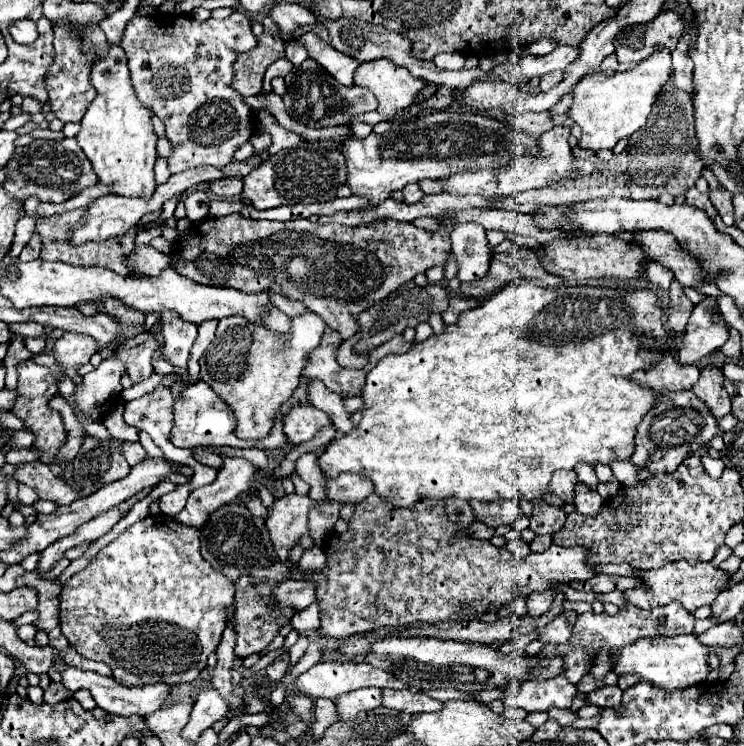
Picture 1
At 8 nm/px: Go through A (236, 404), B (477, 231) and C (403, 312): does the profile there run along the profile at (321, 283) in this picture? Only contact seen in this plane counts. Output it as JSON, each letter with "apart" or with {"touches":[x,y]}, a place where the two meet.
{"A":{"touches":[320,317]},"B":{"touches":[450,238]},"C":{"touches":[377,301]}}

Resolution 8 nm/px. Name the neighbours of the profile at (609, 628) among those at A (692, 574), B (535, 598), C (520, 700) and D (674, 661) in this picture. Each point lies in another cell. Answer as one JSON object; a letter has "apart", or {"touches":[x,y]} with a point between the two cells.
{"A":{"touches":[660,606]},"B":"apart","C":{"touches":[568,679]},"D":{"touches":[651,638]}}

